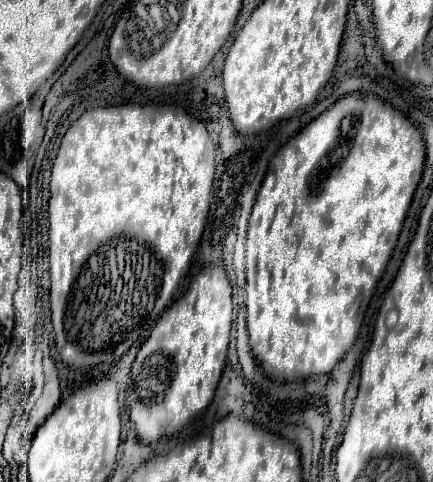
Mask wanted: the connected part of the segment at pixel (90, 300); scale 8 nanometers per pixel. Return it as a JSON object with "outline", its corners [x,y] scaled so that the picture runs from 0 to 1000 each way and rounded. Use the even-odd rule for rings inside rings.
{"outline":[[[279,216],[247,220],[247,224],[215,224],[201,228],[178,253],[159,261],[150,274],[132,328],[118,353],[118,402],[113,402],[113,552],[118,552],[118,664],[122,664],[122,693],[132,730],[155,759],[169,763],[201,763],[215,755],[252,751],[289,734],[316,701],[376,651],[386,631],[400,618],[418,577],[432,568],[441,535],[455,519],[460,494],[469,485],[473,452],[483,440],[487,415],[487,382],[497,361],[497,303],[473,270],[473,261],[446,245],[441,237],[413,220],[367,216]]]}

